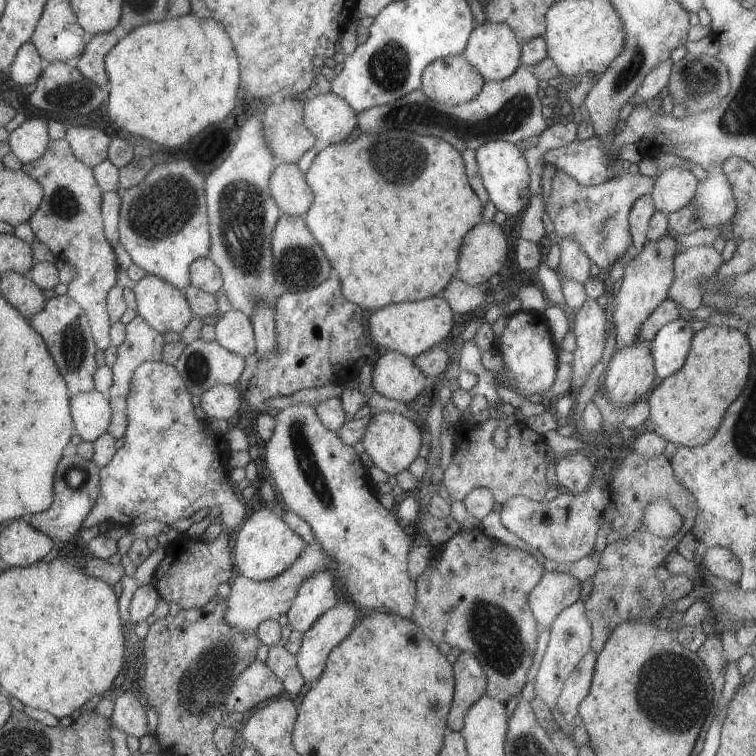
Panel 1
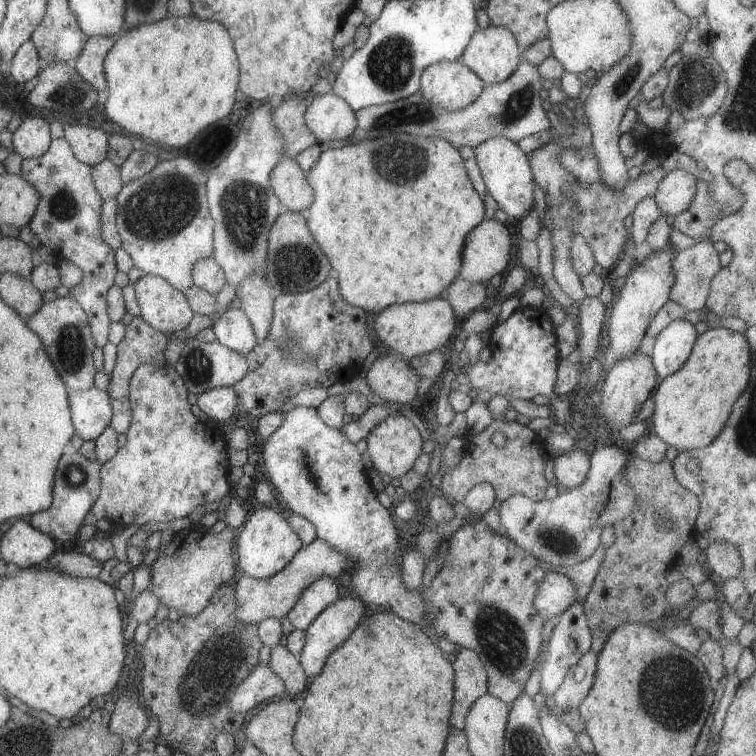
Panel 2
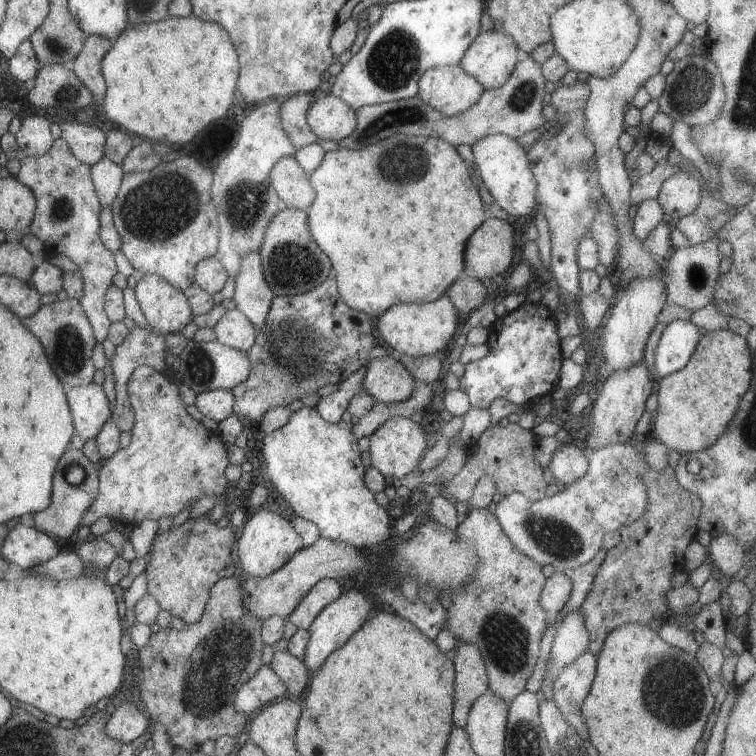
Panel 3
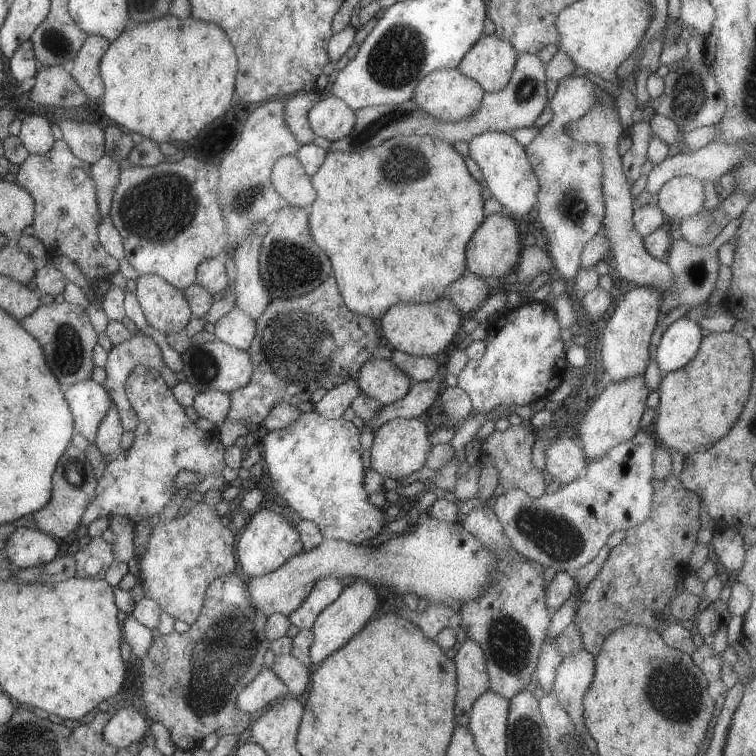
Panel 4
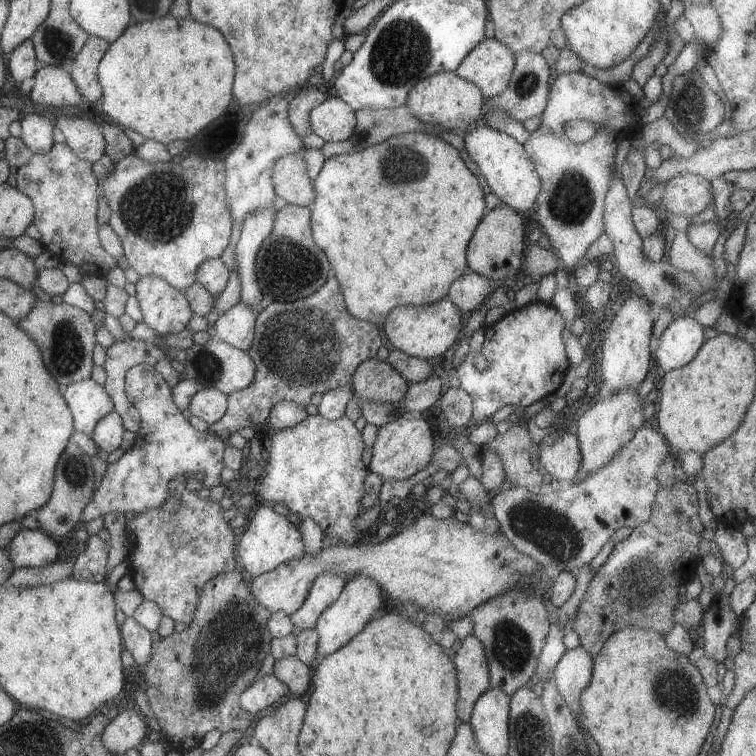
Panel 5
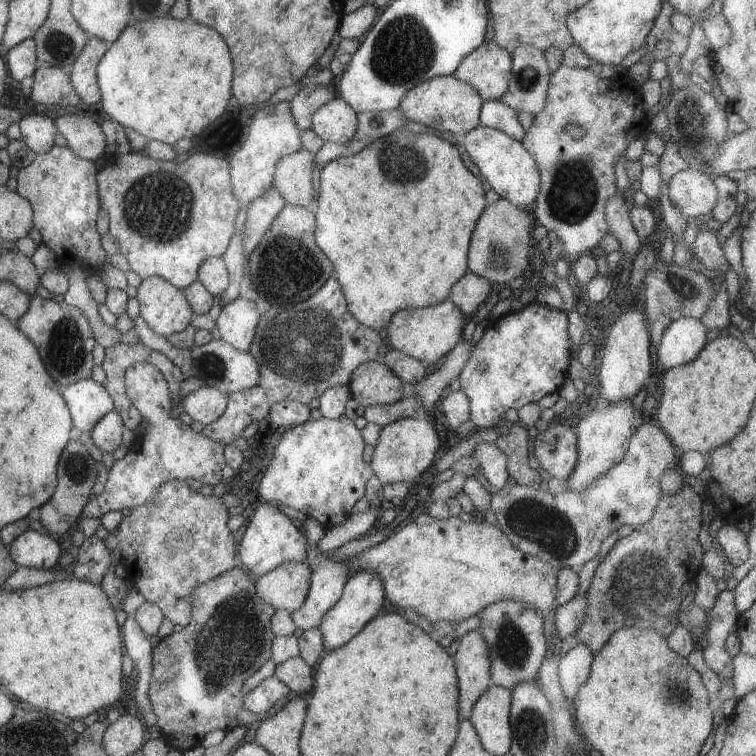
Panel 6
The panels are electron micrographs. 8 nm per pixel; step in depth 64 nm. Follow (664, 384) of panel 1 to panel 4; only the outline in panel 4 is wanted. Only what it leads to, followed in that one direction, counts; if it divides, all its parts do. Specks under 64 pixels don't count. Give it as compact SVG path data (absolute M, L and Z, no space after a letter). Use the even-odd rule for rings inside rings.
M710 331L700 350L682 368L665 374L658 386L659 405L655 434L669 451L696 454L710 450L740 418L752 390L754 358L750 343L732 332Z

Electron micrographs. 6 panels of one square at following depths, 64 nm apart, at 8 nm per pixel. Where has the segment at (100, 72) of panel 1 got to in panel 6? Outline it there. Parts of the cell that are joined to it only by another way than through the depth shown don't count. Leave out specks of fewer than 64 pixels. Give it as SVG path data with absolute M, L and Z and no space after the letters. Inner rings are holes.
M90 37L82 49L82 54L72 67L70 80L74 85L74 90L86 106L101 101L102 95L98 86L96 70L108 47L107 42L100 38Z

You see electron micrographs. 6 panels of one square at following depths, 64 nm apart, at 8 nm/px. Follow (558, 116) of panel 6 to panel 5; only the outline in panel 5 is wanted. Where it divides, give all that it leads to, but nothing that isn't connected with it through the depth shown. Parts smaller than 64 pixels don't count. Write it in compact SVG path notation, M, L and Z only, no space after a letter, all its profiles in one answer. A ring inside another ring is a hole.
M582 71L558 74L549 90L550 105L540 116L542 122L523 144L541 178L536 210L539 226L550 238L558 263L568 273L582 263L588 248L605 233L605 198L612 182L618 144L642 129L638 114L641 104L626 104L620 95L623 90L622 85L604 84ZM574 119L594 122L598 126L596 134L586 142L572 142L566 136L565 124Z

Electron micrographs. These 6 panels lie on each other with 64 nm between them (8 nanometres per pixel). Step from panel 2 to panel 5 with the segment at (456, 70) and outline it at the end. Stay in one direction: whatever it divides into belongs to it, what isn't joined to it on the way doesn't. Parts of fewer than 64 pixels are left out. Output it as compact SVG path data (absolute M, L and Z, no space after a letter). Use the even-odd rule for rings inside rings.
M456 71L441 72L429 76L418 82L408 94L406 106L410 108L410 114L414 114L420 122L425 122L428 126L441 127L450 130L454 133L466 133L474 124L479 122L483 114L485 98L482 96L482 91L473 82L468 82L460 78Z

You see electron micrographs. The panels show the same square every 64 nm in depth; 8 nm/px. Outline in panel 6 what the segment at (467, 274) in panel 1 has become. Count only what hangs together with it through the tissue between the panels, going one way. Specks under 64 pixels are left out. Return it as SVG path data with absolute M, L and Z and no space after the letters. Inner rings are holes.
M500 198L484 209L478 218L467 254L469 270L493 284L509 286L512 290L526 285L524 272L530 269L535 254L532 234L535 221L524 208L514 206L506 198Z

